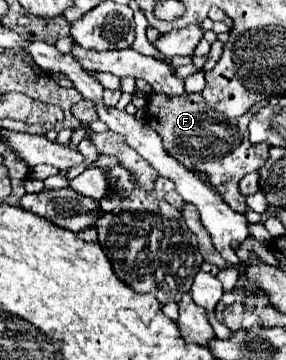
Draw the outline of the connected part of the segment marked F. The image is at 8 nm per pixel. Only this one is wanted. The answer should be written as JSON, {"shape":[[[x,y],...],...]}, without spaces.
{"shape":[[[151,94],[147,98],[145,120],[149,126],[161,136],[163,148],[169,156],[173,156],[179,164],[189,170],[205,172],[211,184],[219,190],[223,200],[239,214],[247,214],[249,206],[239,192],[239,180],[259,170],[269,158],[269,144],[251,144],[247,134],[247,124],[251,116],[263,108],[265,102],[255,104],[249,112],[239,116],[237,120],[229,120],[217,112],[213,112],[201,94],[183,94],[179,98],[169,98],[161,94]]]}

